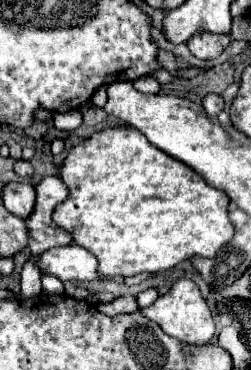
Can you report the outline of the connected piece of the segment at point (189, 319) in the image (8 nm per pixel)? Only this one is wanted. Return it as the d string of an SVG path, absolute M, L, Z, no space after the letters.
M178 280L168 294L160 296L154 304L150 304L148 308L142 308L142 316L146 316L148 320L156 322L168 336L178 338L180 342L186 344L208 344L210 338L214 336L216 328L214 328L214 318L212 312L206 304L206 300L202 298L198 286L192 280Z

